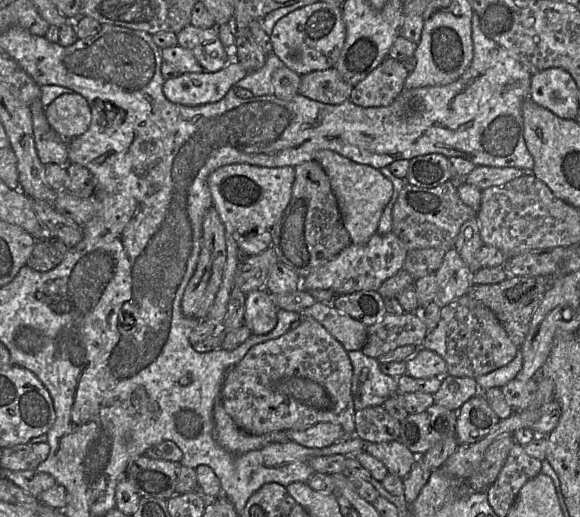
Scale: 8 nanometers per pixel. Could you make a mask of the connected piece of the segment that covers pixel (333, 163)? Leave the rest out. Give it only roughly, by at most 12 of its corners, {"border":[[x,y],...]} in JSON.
{"border":[[333,150],[314,160],[329,177],[352,243],[377,233],[393,194],[379,169]]}

